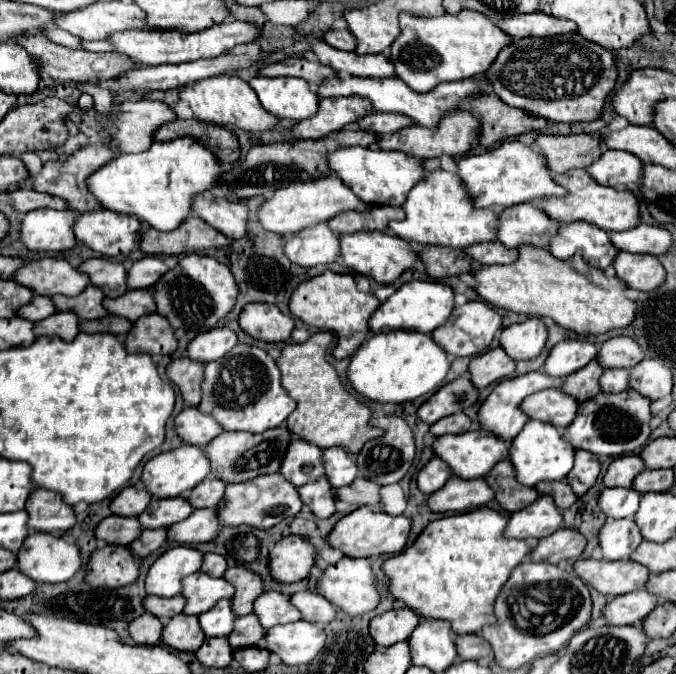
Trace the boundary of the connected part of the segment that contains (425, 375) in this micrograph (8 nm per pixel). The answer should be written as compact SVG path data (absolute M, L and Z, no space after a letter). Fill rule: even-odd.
M382 332L374 334L354 352L346 378L352 384L352 388L374 402L380 404L402 404L408 400L414 400L424 394L432 394L440 388L450 368L448 354L432 340L432 336L422 332Z

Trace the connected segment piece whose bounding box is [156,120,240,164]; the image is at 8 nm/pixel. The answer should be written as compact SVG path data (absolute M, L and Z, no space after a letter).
M174 120L170 124L164 124L156 132L156 140L174 140L190 136L210 148L216 158L224 164L234 164L240 160L240 144L232 130L200 120Z

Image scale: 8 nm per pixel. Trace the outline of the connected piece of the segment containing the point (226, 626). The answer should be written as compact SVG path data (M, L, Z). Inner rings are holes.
M218 600L208 612L198 616L200 628L208 638L228 636L228 632L232 632L234 618L236 616L230 610L230 600Z

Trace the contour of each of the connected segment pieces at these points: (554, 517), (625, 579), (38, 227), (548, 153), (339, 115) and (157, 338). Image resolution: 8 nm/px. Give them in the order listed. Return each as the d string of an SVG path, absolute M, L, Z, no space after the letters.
M540 496L520 512L512 512L504 530L506 538L546 538L562 526L562 512L550 496Z
M592 558L576 560L574 572L584 584L592 586L604 596L618 596L640 590L644 588L650 576L648 568L632 560L618 560L618 562L592 560Z
M32 210L22 220L22 242L28 250L36 252L62 252L72 250L78 240L74 236L76 212L72 210Z
M540 134L536 146L542 148L552 174L562 174L572 168L588 168L602 156L602 140L592 134L550 136Z
M338 96L322 98L316 116L306 118L294 126L296 138L320 140L332 132L342 130L346 124L354 124L360 118L372 114L372 102L362 96Z
M148 314L136 320L124 344L128 352L144 352L150 356L172 354L176 350L174 330L160 314Z

